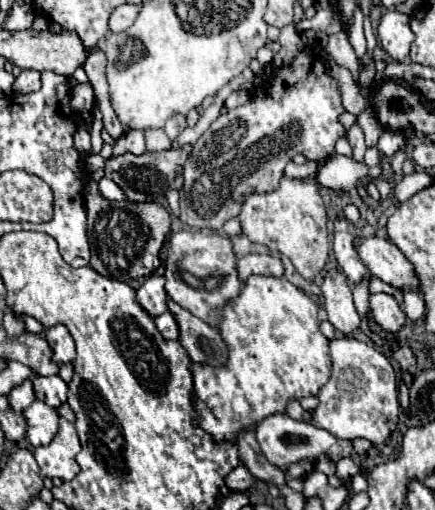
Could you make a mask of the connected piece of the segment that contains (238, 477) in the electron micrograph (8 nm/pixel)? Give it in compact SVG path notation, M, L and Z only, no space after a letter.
M236 467L234 471L230 471L228 475L226 475L226 487L230 489L230 491L248 491L252 485L254 485L254 477L248 473L248 469L246 467Z

